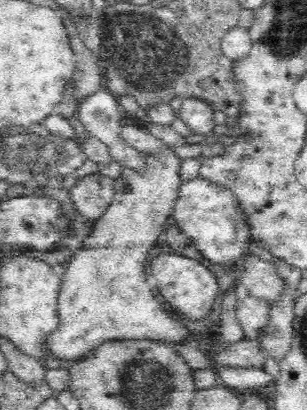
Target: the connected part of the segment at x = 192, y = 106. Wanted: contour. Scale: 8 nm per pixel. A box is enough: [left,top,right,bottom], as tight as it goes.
[178,97,216,134]

